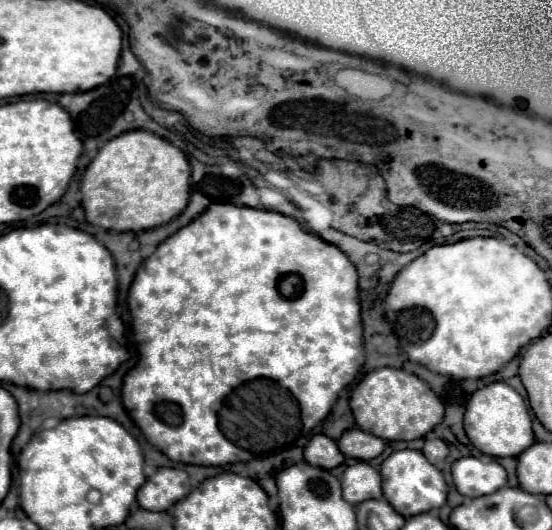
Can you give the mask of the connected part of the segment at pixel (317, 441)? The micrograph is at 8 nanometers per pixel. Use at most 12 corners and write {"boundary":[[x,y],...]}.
{"boundary":[[317,434],[305,446],[311,466],[331,470],[343,464],[335,440]]}

